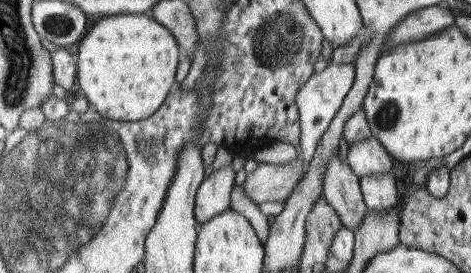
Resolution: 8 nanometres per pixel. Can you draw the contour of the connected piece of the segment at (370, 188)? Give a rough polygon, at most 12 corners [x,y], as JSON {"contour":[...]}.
{"contour":[[395,174],[360,178],[368,212],[397,204]]}

